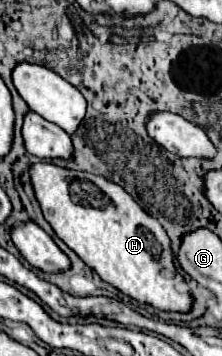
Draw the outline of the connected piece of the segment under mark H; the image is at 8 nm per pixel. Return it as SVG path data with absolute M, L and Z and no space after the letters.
M50 161L30 165L30 185L54 233L94 269L102 281L162 311L190 309L190 295L174 289L174 285L182 281L182 275L174 269L174 255L166 231L120 185L94 173L58 167Z

